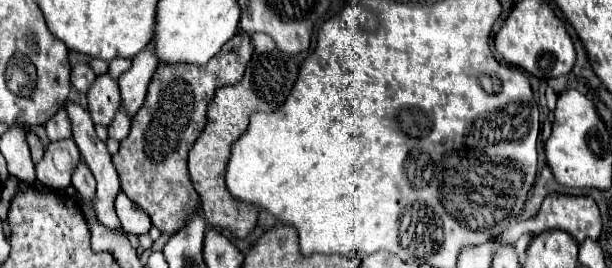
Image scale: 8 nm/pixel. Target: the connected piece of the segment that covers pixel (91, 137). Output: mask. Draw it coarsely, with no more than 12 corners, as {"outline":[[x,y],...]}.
{"outline":[[67,103],[73,141],[97,181],[97,217],[121,229],[119,177],[89,113]]}

